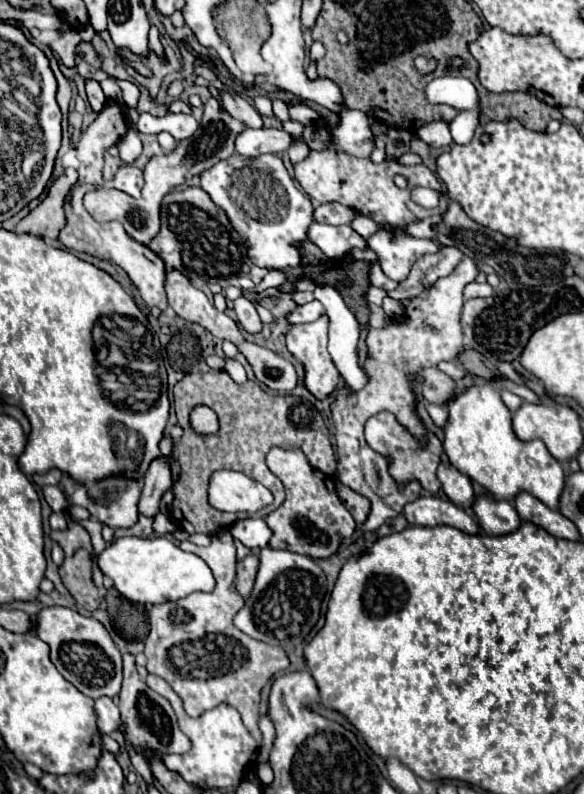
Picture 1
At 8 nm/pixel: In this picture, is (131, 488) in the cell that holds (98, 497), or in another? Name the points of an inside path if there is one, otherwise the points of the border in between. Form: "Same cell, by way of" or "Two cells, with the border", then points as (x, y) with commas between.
Same cell, by way of (116, 498)

